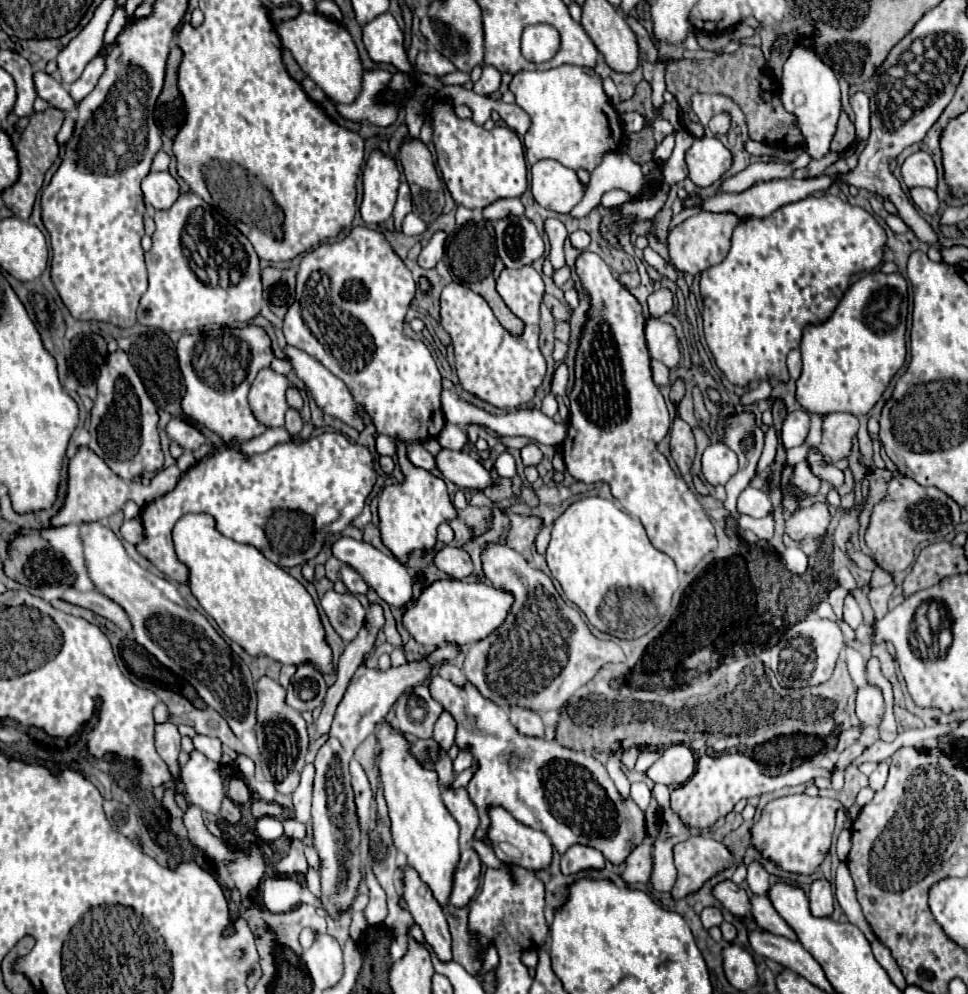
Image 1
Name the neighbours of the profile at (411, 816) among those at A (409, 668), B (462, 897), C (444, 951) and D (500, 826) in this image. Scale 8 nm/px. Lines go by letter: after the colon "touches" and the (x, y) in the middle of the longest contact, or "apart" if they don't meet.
A: touches (380, 724)
B: touches (453, 877)
C: touches (425, 883)
D: apart

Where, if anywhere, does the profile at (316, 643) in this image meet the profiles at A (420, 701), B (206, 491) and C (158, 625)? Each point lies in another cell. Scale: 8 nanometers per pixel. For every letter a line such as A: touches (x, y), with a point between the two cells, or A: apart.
A: apart
B: touches (222, 535)
C: touches (223, 635)

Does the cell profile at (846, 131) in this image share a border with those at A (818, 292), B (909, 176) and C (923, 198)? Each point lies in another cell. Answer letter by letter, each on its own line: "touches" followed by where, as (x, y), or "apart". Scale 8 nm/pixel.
A: apart
B: apart
C: apart

